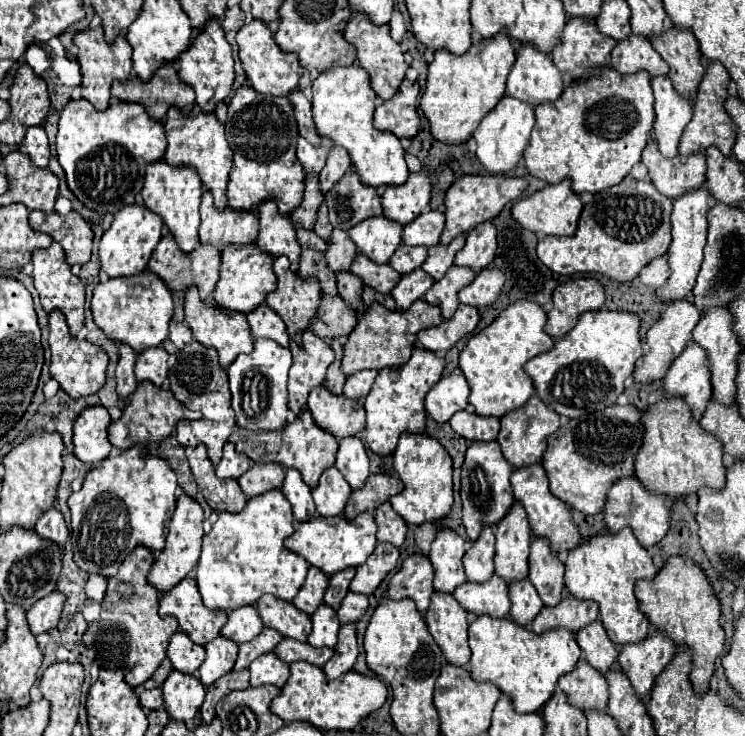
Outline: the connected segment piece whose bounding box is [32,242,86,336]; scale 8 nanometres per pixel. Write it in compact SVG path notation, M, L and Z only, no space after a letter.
M52 242L52 246L46 248L46 250L34 250L32 262L34 262L32 278L34 278L34 286L36 286L38 294L40 294L42 308L46 312L50 312L54 308L62 310L64 316L66 316L66 322L70 326L70 334L76 336L78 330L84 324L86 290L84 290L84 284L80 282L80 278L70 272L70 264L66 262L66 254L62 254L62 246L58 246L58 242Z

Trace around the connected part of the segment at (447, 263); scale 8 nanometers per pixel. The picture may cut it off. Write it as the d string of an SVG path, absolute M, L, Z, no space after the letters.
M460 234L458 238L454 238L454 242L450 242L450 246L436 244L434 248L428 248L428 258L422 264L422 270L428 272L434 280L440 280L446 274L446 270L452 266L454 254L462 246L464 246L464 234Z

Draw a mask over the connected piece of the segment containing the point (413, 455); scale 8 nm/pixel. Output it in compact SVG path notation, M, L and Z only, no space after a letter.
M402 434L392 454L394 470L404 482L404 490L390 498L392 508L408 522L422 524L426 520L444 518L452 508L452 458L442 450L440 442L434 442L428 434Z

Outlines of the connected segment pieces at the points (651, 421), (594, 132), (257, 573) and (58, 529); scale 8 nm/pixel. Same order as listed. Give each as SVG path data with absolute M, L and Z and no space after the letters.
M658 398L644 412L642 426L644 426L644 440L636 454L636 474L650 490L674 498L684 498L688 492L698 492L700 486L712 486L712 488L724 486L726 468L722 464L722 454L724 454L722 442L718 442L718 438L714 438L714 434L710 434L708 430L702 430L702 424L696 418L692 418L690 406L686 406L682 398Z
M606 66L598 78L586 78L586 82L568 84L558 100L536 106L536 126L524 150L524 164L532 176L542 178L548 184L556 184L570 176L572 190L576 194L600 192L614 184L620 184L630 168L640 162L640 152L648 142L652 124L654 94L650 88L650 74L630 74L630 78L622 78L618 70Z
M270 490L270 494L250 498L240 512L220 512L212 530L204 536L202 554L194 568L204 604L212 610L228 610L254 604L264 594L292 600L308 572L306 562L298 554L290 554L284 546L284 538L292 532L292 506L282 490Z
M56 506L46 510L46 514L42 514L42 518L36 522L34 528L42 538L48 538L60 546L64 546L64 542L68 538L68 528L66 528L64 516L62 516L60 508L56 508Z

